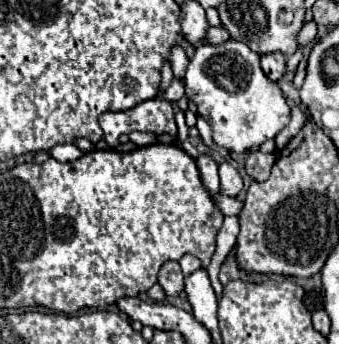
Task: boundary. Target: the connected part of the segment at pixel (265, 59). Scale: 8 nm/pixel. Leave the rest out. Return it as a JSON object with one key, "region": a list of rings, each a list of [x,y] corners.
{"region":[[[273,52],[261,56],[261,68],[271,82],[277,82],[285,74],[285,54]]]}

